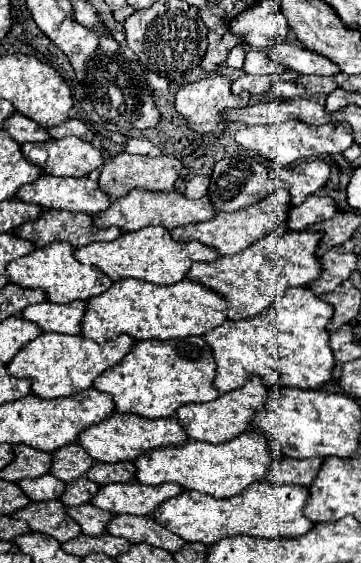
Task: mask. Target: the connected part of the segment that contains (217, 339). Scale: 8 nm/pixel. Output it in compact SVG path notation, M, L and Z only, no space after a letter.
M290 288L282 298L260 316L246 320L226 320L222 326L204 334L216 360L214 388L220 394L242 388L248 378L260 376L268 388L296 386L320 388L332 380L334 352L330 348L330 334L326 330L334 308L320 300L310 288Z

